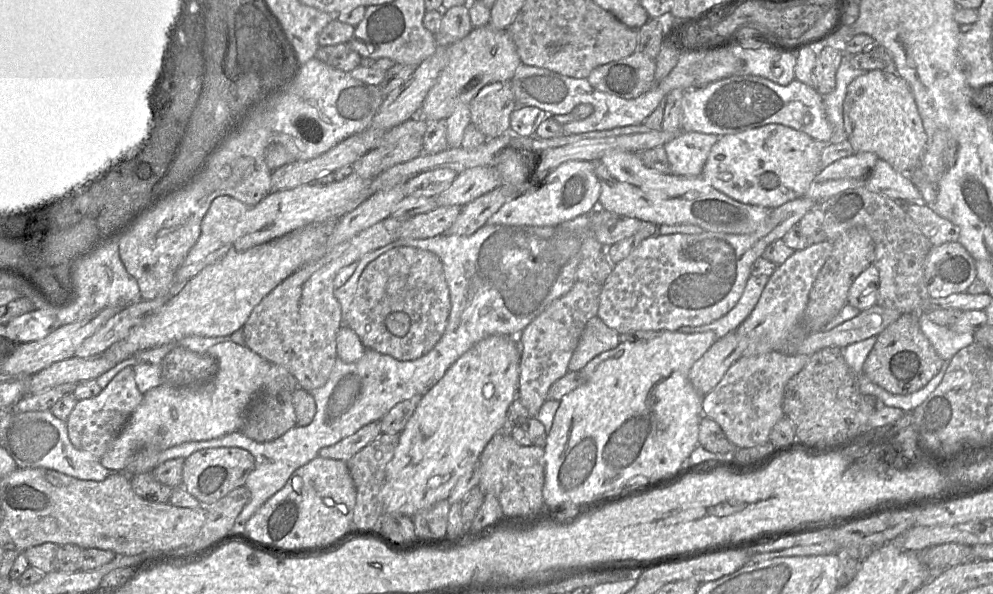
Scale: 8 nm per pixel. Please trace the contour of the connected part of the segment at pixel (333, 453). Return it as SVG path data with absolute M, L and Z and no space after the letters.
M373 421L364 425L357 432L340 440L339 442L321 448L318 456L348 461L358 451L377 439L381 434L381 422Z

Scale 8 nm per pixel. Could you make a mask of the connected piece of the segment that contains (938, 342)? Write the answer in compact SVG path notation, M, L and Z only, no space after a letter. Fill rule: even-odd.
M925 312L920 313L920 328L942 360L950 361L958 351L975 342L973 334L959 334L954 332L951 327L935 324L927 318L927 313Z

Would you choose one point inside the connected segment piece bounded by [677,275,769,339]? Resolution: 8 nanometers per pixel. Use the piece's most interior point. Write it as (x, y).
(755, 285)

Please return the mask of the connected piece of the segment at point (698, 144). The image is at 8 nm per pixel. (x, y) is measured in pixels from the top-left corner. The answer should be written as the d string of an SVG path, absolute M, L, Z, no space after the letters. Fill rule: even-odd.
M681 131L663 147L672 174L679 176L702 175L711 147L719 140L717 134Z

